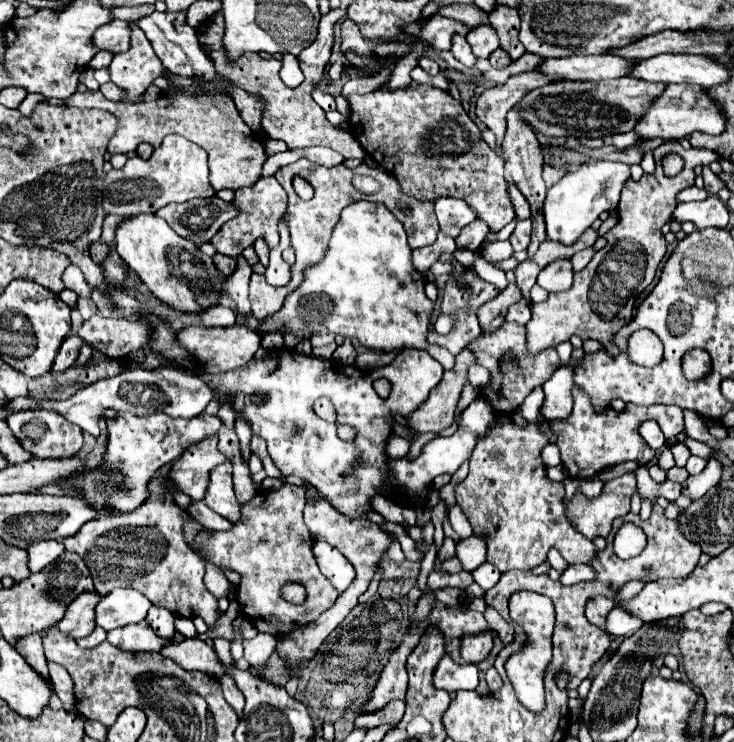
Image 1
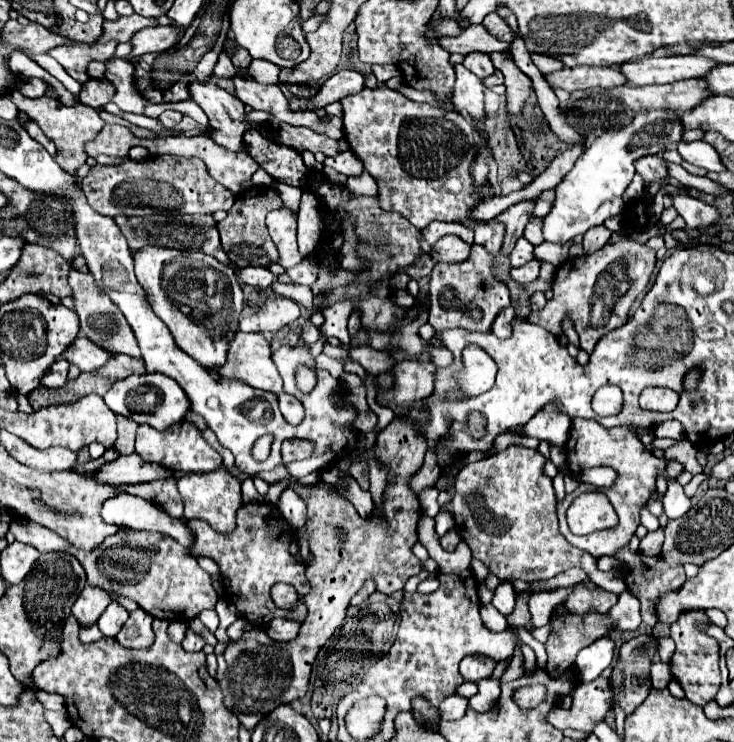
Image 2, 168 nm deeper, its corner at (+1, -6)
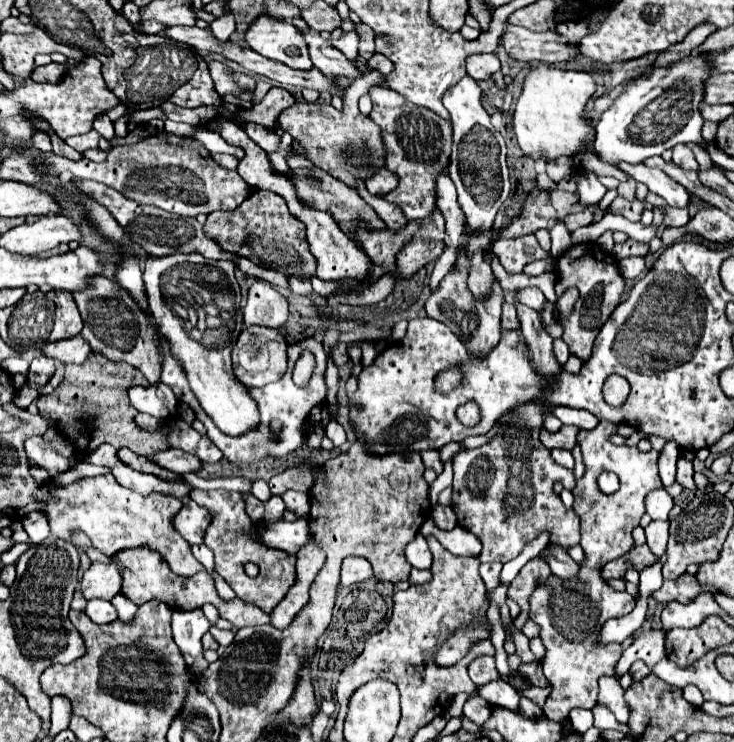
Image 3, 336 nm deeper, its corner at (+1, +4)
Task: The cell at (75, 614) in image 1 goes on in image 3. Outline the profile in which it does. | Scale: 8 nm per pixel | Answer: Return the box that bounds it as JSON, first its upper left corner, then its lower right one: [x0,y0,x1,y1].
[81,561,121,599]

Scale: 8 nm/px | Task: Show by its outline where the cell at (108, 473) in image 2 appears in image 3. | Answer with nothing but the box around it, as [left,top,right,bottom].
[155,449,201,475]

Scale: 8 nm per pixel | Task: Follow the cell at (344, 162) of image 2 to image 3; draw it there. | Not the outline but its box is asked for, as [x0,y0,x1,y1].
[365,169,399,195]

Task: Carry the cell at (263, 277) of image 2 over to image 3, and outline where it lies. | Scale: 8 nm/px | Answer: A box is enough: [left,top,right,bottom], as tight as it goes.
[289,277,313,297]

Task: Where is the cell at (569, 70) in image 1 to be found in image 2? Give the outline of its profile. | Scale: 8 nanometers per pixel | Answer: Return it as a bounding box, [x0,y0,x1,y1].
[621,55,717,85]

